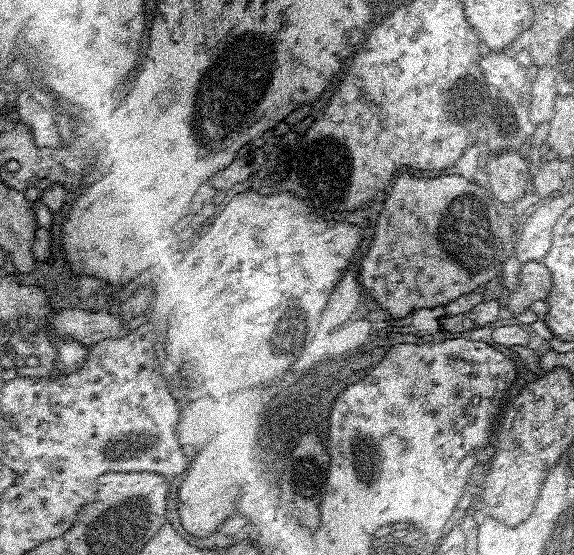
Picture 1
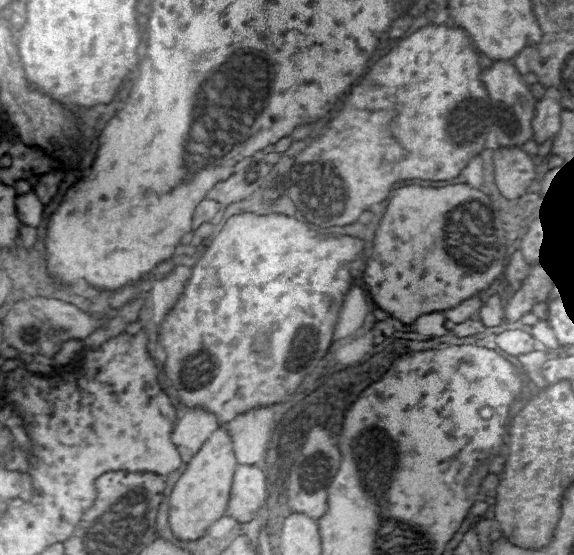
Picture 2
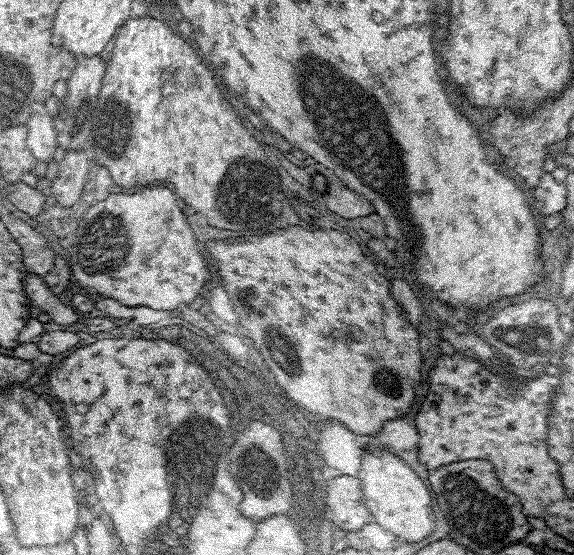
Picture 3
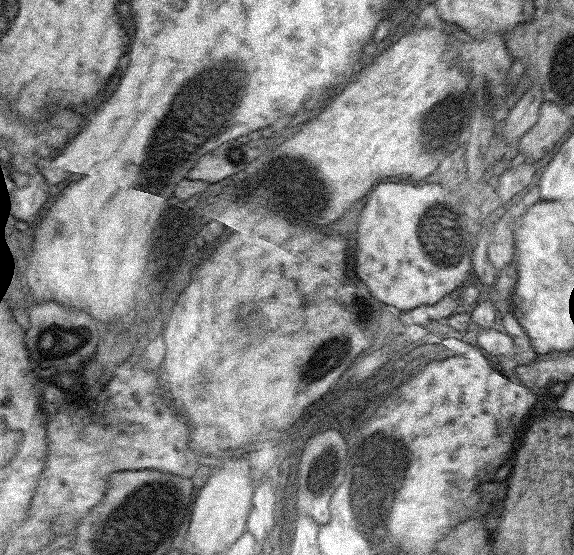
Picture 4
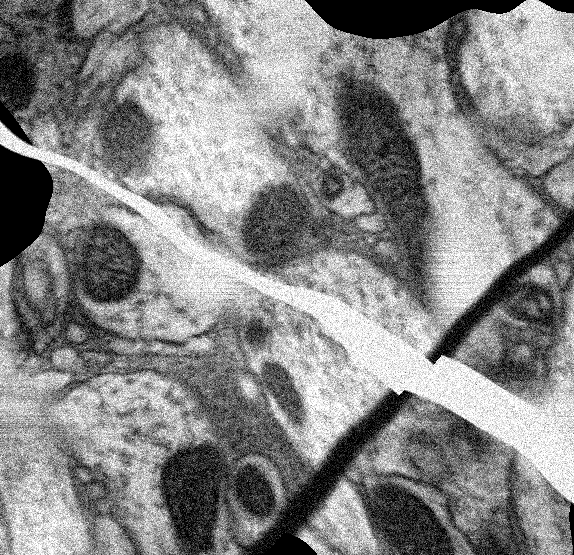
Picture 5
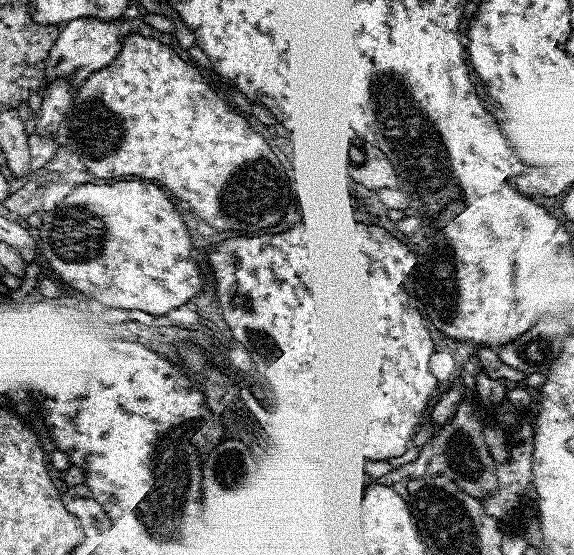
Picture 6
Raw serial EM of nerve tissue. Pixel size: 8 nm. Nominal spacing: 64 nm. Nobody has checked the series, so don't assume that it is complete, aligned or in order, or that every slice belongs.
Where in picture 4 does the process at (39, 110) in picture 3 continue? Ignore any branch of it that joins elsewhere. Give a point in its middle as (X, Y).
(521, 118)

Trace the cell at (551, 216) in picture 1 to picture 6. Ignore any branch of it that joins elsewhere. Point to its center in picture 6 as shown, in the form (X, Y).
(8, 258)

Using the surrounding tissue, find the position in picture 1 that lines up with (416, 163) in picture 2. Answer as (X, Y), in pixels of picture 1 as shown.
(413, 150)

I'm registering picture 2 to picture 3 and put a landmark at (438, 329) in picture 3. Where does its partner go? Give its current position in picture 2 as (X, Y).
(136, 319)

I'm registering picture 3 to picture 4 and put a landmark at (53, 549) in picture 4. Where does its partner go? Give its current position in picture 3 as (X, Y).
(542, 530)

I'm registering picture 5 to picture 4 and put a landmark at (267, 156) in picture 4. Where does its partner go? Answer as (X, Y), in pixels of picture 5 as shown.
(300, 187)

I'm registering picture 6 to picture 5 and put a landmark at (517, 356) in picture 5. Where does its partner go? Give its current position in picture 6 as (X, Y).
(514, 392)

